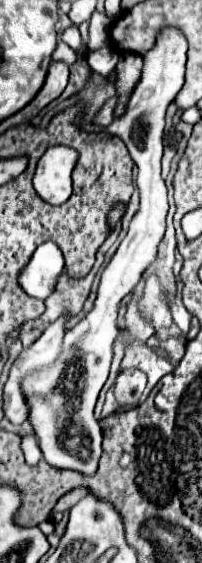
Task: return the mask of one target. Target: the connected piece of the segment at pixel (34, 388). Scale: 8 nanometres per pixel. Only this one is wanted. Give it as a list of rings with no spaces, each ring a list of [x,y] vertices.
[[[162,30],[156,46],[144,56],[142,78],[132,92],[128,110],[122,118],[114,120],[106,132],[118,136],[128,146],[132,160],[138,166],[138,190],[140,190],[140,210],[130,222],[130,230],[116,250],[114,258],[102,272],[98,298],[92,312],[70,328],[64,336],[64,350],[56,366],[32,376],[26,384],[26,398],[30,402],[30,422],[36,436],[40,438],[40,450],[44,460],[56,468],[76,470],[80,474],[96,474],[98,460],[102,456],[102,428],[94,418],[94,406],[98,394],[108,380],[108,370],[112,362],[112,342],[118,334],[116,314],[120,302],[134,290],[144,272],[154,264],[158,246],[166,230],[166,184],[160,176],[160,158],[164,150],[164,114],[168,104],[176,98],[184,84],[184,64],[186,64],[186,38],[178,30]]]

